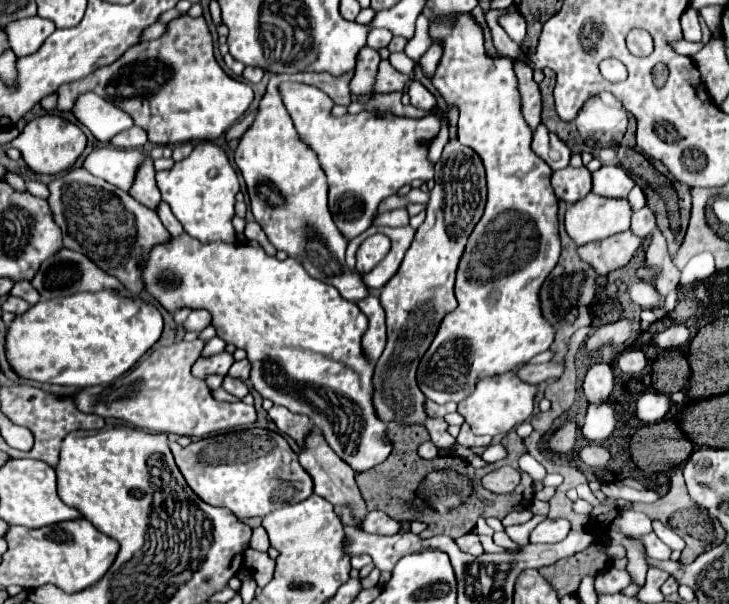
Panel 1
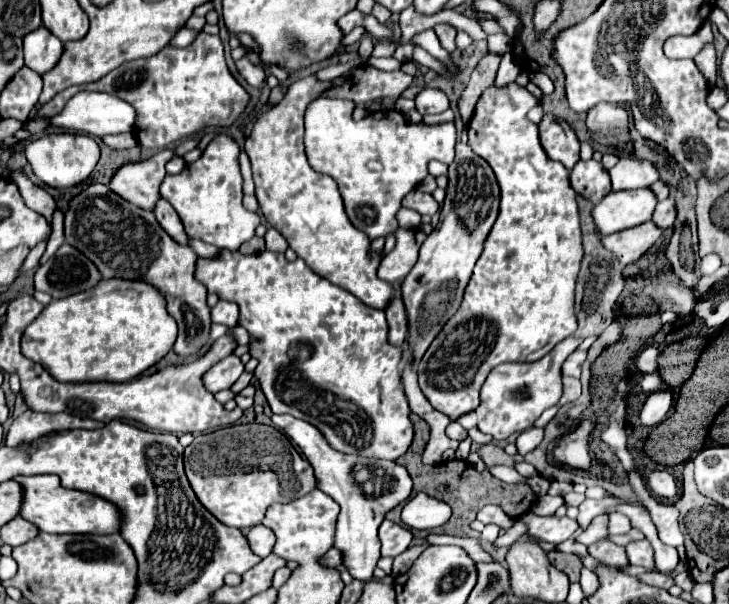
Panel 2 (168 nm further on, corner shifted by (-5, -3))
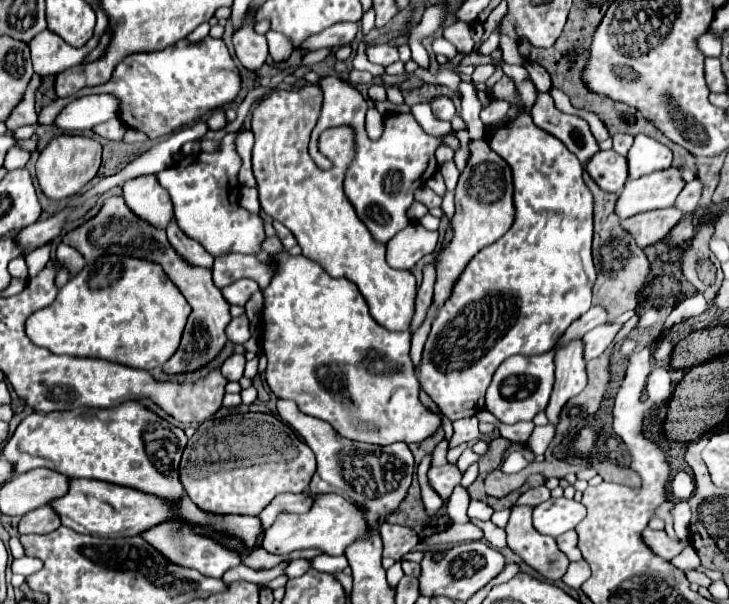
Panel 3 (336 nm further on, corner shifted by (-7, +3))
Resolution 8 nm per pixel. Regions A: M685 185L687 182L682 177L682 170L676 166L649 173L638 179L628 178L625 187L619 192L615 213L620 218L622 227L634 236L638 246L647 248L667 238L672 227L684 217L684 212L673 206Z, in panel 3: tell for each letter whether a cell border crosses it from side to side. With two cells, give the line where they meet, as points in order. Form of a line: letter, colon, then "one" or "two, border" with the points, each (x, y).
A: two, border (672, 206), (645, 210), (621, 220)

